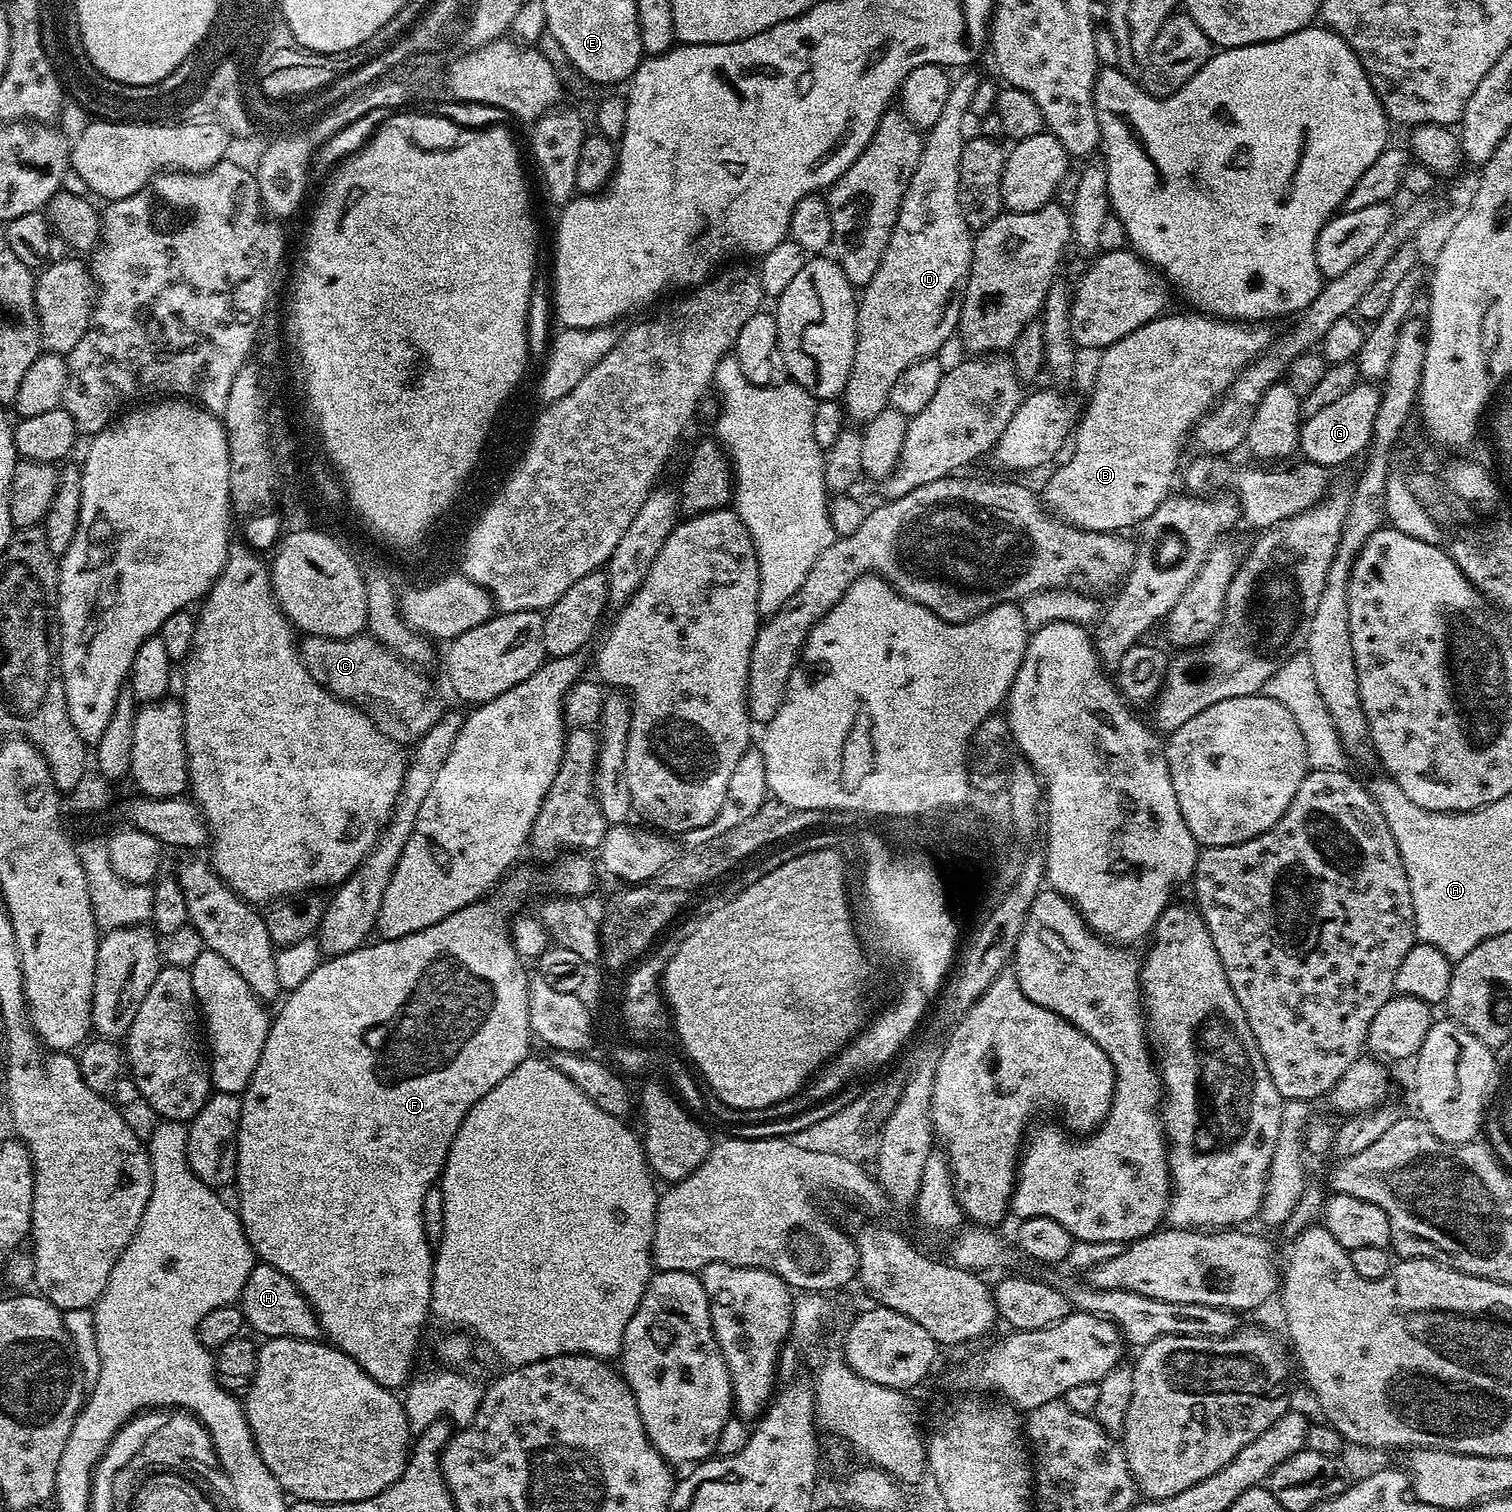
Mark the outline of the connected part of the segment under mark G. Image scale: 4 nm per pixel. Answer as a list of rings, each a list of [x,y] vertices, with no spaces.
[[[1357,382],[1350,394],[1342,394],[1330,406],[1318,410],[1318,414],[1307,417],[1300,426],[1299,455],[1307,463],[1320,464],[1332,470],[1335,464],[1344,464],[1363,453],[1371,445],[1374,430],[1374,414],[1378,414],[1380,388],[1372,382]]]

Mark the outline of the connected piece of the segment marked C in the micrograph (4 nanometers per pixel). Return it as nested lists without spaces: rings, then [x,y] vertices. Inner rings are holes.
[[[371,634],[350,638],[305,635],[303,639],[298,644],[301,660],[308,667],[314,682],[321,684],[337,700],[355,702],[360,706],[367,705],[367,700],[373,700],[389,708],[412,738],[423,736],[430,726],[434,726],[434,722],[438,722],[438,718],[444,716],[446,705],[435,682],[424,673],[427,671],[405,664]]]

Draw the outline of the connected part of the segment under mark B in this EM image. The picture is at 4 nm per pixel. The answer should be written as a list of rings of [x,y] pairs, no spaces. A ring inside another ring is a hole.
[[[1165,314],[1159,320],[1151,320],[1144,328],[1134,330],[1134,334],[1126,334],[1126,338],[1114,342],[1110,347],[1103,349],[1099,353],[1100,365],[1097,366],[1096,377],[1092,380],[1092,393],[1088,396],[1088,405],[1082,408],[1082,415],[1079,417],[1074,429],[1074,439],[1070,444],[1072,457],[1061,468],[1053,470],[1052,477],[1045,482],[1044,492],[1042,491],[1043,503],[1061,520],[1065,520],[1066,523],[1074,525],[1075,528],[1081,528],[1087,532],[1123,533],[1128,530],[1124,528],[1134,527],[1133,529],[1135,529],[1137,526],[1143,525],[1144,520],[1150,518],[1150,514],[1154,514],[1154,510],[1158,510],[1158,506],[1162,506],[1165,498],[1173,495],[1172,483],[1175,480],[1177,483],[1178,469],[1181,467],[1180,451],[1183,450],[1184,444],[1186,448],[1189,443],[1193,428],[1219,401],[1220,397],[1228,391],[1230,385],[1236,381],[1238,373],[1246,365],[1251,364],[1257,356],[1267,352],[1274,340],[1274,335],[1272,336],[1271,330],[1268,329],[1271,327],[1264,322],[1222,320],[1207,314],[1192,315],[1196,316],[1171,316],[1171,314]]]

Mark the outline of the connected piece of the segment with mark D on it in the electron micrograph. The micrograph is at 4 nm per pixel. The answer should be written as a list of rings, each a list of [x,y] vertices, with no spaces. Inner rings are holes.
[[[972,70],[957,76],[960,77],[951,81],[948,101],[942,109],[941,117],[932,128],[927,129],[923,137],[924,152],[918,158],[914,178],[910,178],[910,186],[902,198],[886,254],[882,254],[882,262],[878,262],[874,278],[870,278],[858,296],[854,362],[842,393],[842,403],[849,421],[867,422],[889,407],[890,390],[894,390],[898,374],[902,374],[902,370],[914,362],[935,357],[936,351],[951,336],[953,339],[957,335],[960,326],[960,301],[964,285],[968,282],[974,243],[973,229],[969,228],[960,205],[960,163],[966,143],[964,119],[969,119],[969,108],[981,77],[975,76]]]

